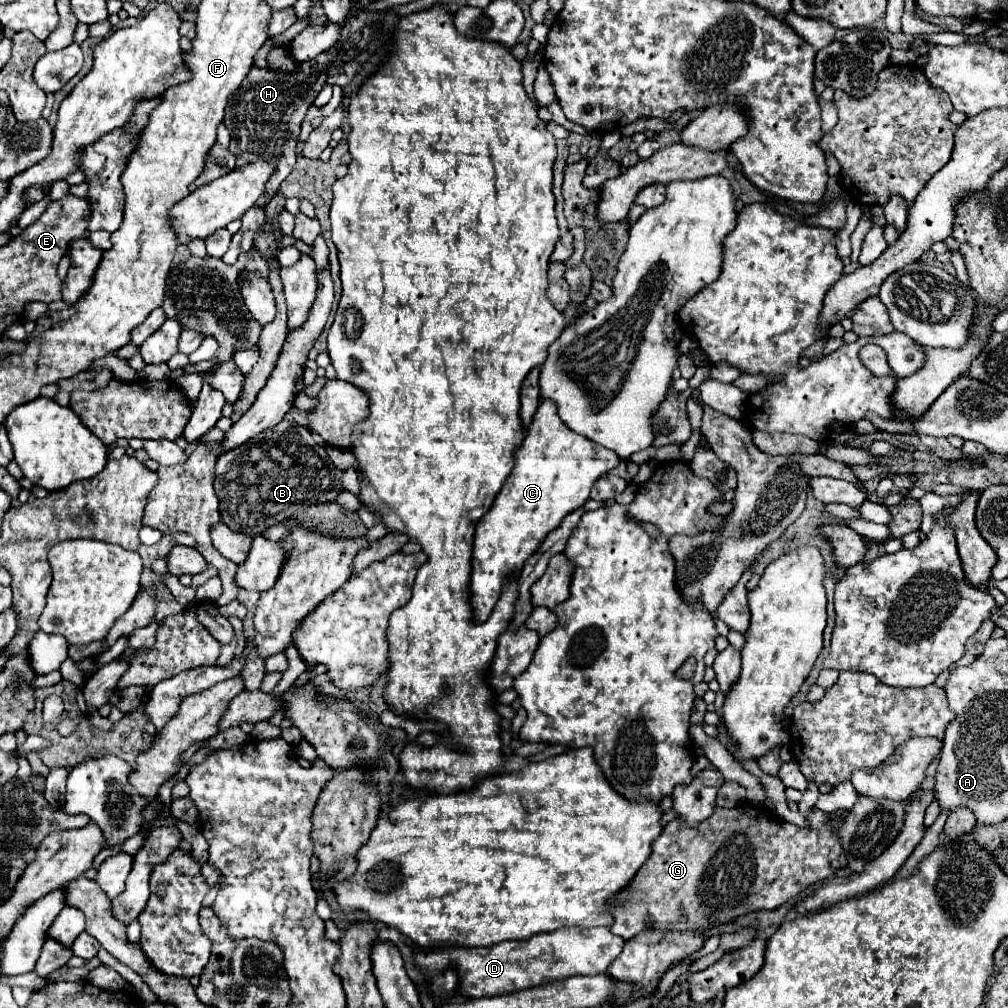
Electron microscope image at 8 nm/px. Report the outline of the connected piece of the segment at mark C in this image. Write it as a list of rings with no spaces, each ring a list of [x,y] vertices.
[[[548,399],[540,401],[522,445],[514,449],[512,473],[492,509],[476,525],[470,591],[476,621],[484,621],[492,613],[504,577],[510,571],[522,569],[542,539],[556,529],[570,511],[584,505],[596,479],[610,473],[618,463],[620,457],[614,451],[568,429],[556,411],[556,403]]]

